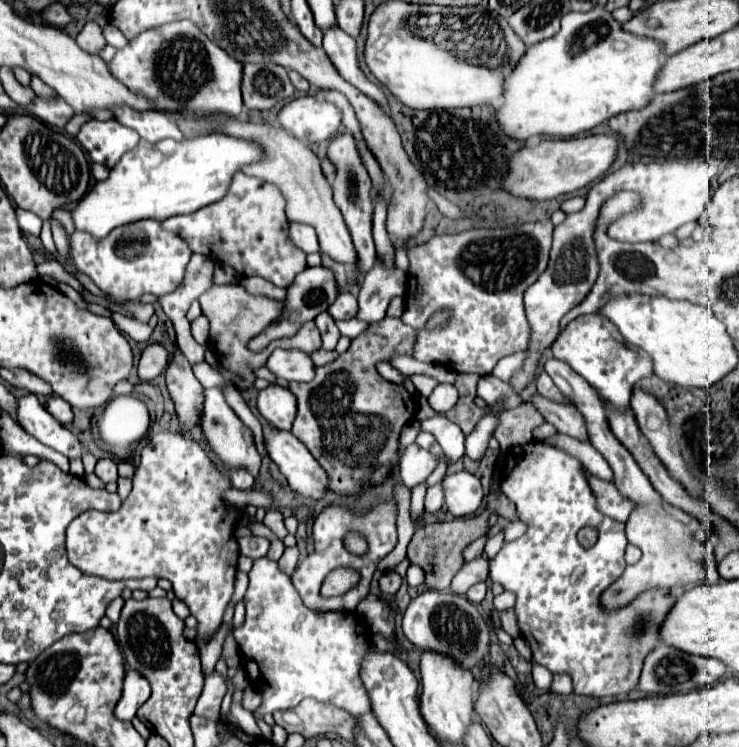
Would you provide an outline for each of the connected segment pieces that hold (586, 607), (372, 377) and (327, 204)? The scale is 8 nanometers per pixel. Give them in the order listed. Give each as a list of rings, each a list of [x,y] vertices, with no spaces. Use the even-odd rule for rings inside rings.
[[[528,443],[522,445],[518,453],[508,457],[506,475],[532,477],[532,485],[518,481],[518,501],[516,509],[520,513],[520,521],[528,525],[524,537],[514,541],[514,549],[500,549],[498,555],[490,561],[490,579],[504,585],[516,593],[516,615],[520,623],[522,637],[530,643],[534,661],[544,665],[552,673],[568,673],[574,681],[574,693],[590,695],[590,697],[606,697],[628,693],[636,687],[644,655],[658,645],[658,629],[664,621],[664,615],[670,611],[674,599],[666,597],[660,591],[646,591],[618,611],[604,611],[600,607],[600,593],[618,579],[618,575],[626,569],[624,549],[626,535],[624,523],[614,521],[596,511],[596,501],[588,481],[582,473],[582,463],[558,447],[550,447],[544,443]],[[582,527],[598,529],[598,543],[590,549],[580,547],[576,533]]]
[[[386,317],[380,323],[370,325],[366,333],[352,339],[350,349],[342,353],[336,361],[316,367],[316,377],[310,383],[290,383],[290,391],[298,399],[298,415],[292,427],[292,435],[300,439],[306,445],[306,449],[314,455],[314,459],[324,467],[324,471],[330,477],[330,491],[352,497],[368,487],[382,485],[390,477],[390,471],[398,465],[400,433],[402,427],[416,413],[416,399],[404,387],[386,381],[378,373],[376,365],[380,361],[390,361],[396,355],[412,357],[414,339],[416,339],[416,331],[412,327],[404,325],[400,319]],[[386,463],[388,463],[388,471],[380,471],[382,465]]]
[[[170,113],[168,117],[172,121],[176,121],[176,125],[180,127],[180,131],[184,133],[186,139],[206,135],[206,133],[224,133],[224,135],[246,139],[246,141],[252,141],[252,143],[260,145],[262,151],[264,151],[264,159],[258,161],[258,163],[244,165],[242,173],[246,173],[250,177],[264,179],[264,181],[276,185],[280,189],[280,193],[284,195],[284,199],[286,199],[286,217],[290,221],[296,221],[296,223],[312,225],[316,229],[316,233],[318,233],[320,251],[324,255],[328,255],[330,259],[346,265],[350,275],[356,275],[358,257],[356,257],[356,249],[352,247],[348,227],[346,227],[346,223],[344,223],[344,219],[340,215],[340,209],[332,201],[332,187],[324,179],[322,169],[318,169],[318,157],[314,155],[314,151],[308,145],[302,145],[298,139],[288,135],[276,123],[274,123],[274,133],[272,133],[272,125],[266,123],[266,121],[248,121],[248,119],[240,121],[236,117],[232,119],[230,115],[208,115],[204,119],[202,117],[184,119],[182,115]]]

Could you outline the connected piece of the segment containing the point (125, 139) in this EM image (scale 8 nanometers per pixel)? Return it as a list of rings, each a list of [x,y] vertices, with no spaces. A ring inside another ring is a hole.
[[[88,121],[76,136],[94,163],[114,167],[120,157],[136,147],[138,137],[116,121]]]

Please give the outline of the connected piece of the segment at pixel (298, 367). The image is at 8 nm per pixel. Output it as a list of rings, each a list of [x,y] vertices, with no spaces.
[[[274,349],[266,367],[286,381],[310,381],[314,377],[312,359],[300,349]]]

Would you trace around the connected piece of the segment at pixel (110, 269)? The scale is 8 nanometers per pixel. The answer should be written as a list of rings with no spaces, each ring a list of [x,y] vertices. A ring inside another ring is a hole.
[[[152,219],[122,225],[102,241],[76,231],[70,235],[70,253],[76,269],[118,301],[134,301],[146,293],[156,297],[172,293],[182,283],[184,269],[192,255],[178,235],[164,231],[160,223]]]

